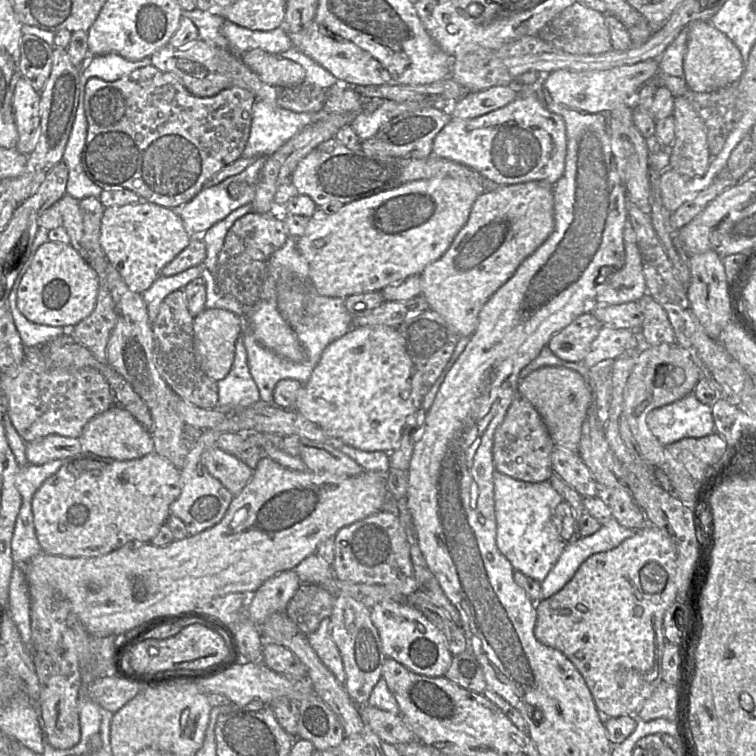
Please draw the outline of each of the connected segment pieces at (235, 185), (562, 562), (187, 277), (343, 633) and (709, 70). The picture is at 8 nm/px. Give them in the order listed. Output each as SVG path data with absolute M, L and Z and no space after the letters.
M259 156L242 172L232 175L219 184L210 188L203 188L192 200L184 204L178 214L192 236L202 236L217 222L223 220L231 212L253 201L256 191L256 183L260 171L264 165L266 156Z
M591 540L579 546L570 547L567 543L555 565L549 571L541 583L540 599L545 600L560 591L574 576L580 565L591 555L605 552L605 550L596 551L588 554L586 549L597 546L601 541Z
M201 264L173 276L158 276L148 290L142 293L150 323L157 317L166 296L176 290L183 290L189 282L201 276L203 269L204 265Z
M347 596L334 597L330 618L330 635L335 642L344 667L344 688L357 707L367 704L369 696L381 676L386 656L379 634L370 620L370 609Z
M706 21L692 22L687 29L683 78L689 90L710 93L736 83L743 73L744 63L738 48L732 41Z

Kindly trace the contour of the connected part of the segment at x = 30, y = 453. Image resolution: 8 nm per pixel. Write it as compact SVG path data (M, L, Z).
M50 434L25 444L26 458L30 464L42 465L51 460L65 460L82 454L78 438Z

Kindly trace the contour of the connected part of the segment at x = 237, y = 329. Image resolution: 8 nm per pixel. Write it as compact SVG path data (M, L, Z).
M205 308L193 318L193 344L201 370L218 382L229 373L235 354L235 343L241 333L241 320L225 309Z

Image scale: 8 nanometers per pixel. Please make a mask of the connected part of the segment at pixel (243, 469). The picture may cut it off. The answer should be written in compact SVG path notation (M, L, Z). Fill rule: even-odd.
M218 446L205 451L203 462L208 472L218 479L232 494L238 495L250 481L253 469Z

